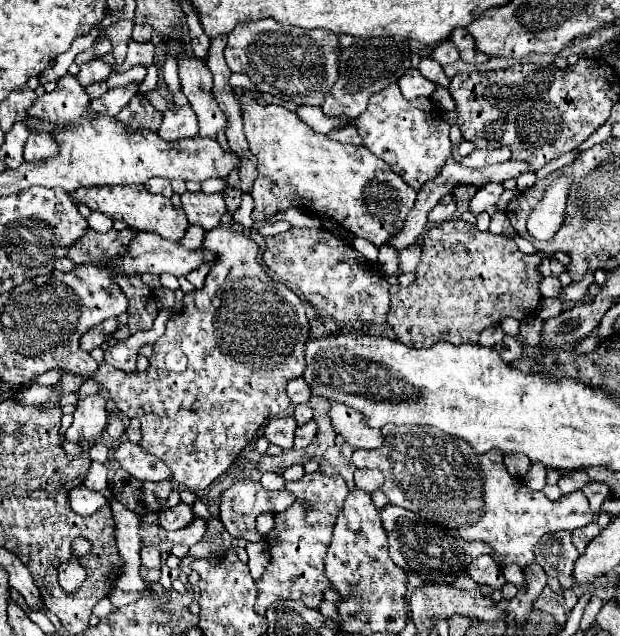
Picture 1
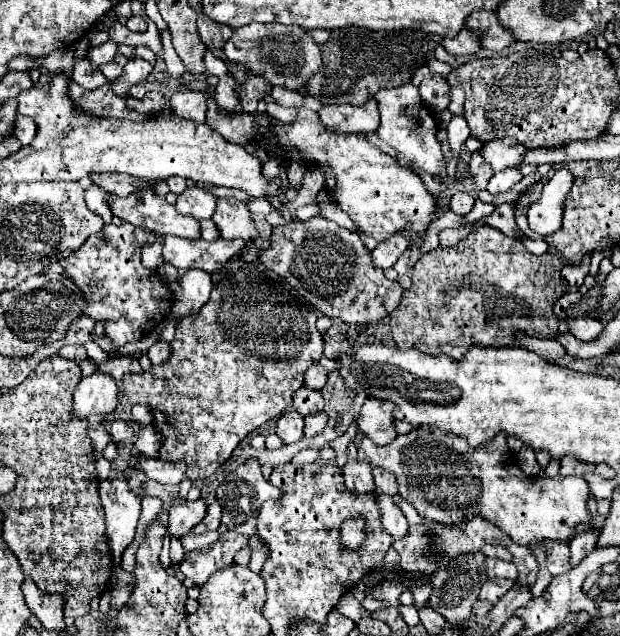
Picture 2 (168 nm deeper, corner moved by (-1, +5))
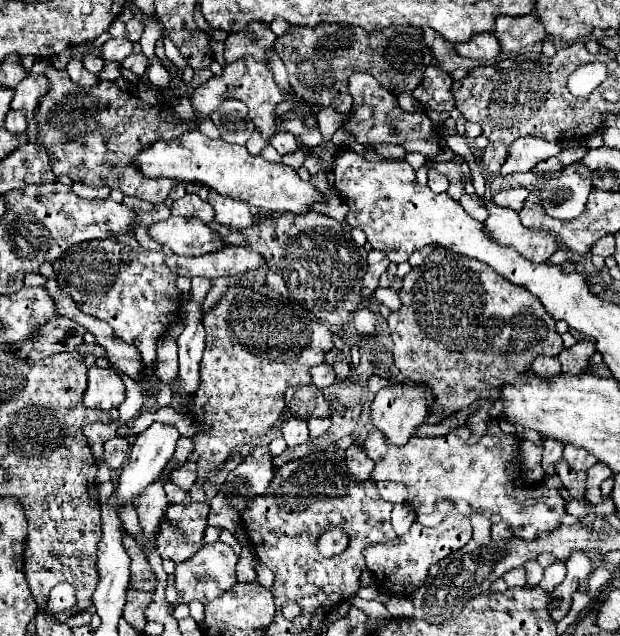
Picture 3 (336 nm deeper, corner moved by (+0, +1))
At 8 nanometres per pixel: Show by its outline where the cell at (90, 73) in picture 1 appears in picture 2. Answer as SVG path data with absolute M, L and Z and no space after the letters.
M107 41L107 43L99 45L99 47L91 47L91 51L89 51L89 61L91 61L91 65L101 67L101 65L113 61L115 53L117 53L117 43Z

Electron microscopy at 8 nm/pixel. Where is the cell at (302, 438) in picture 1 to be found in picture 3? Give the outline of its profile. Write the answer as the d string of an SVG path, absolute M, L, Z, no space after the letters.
M312 419L308 421L308 429L310 429L310 439L316 439L320 435L324 435L330 427L330 419Z

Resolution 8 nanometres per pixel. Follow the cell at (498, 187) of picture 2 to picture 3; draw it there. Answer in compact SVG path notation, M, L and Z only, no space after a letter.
M568 165L560 171L560 177L544 177L544 173L518 173L518 175L508 175L508 177L496 177L490 183L492 193L498 193L502 189L510 189L510 187L526 187L530 193L540 191L540 205L542 209L556 219L576 219L588 199L588 193L592 189L592 171L586 165Z

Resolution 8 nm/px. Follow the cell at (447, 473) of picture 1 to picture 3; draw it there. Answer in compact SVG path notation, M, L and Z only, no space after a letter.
M498 419L490 421L490 427L486 435L474 437L468 427L458 427L450 431L448 435L440 437L412 437L406 445L392 445L386 443L382 431L368 433L364 441L366 453L374 459L376 467L372 471L372 481L402 481L408 487L408 505L416 513L432 513L438 499L450 499L458 501L464 499L472 505L474 511L484 511L488 515L500 515L504 521L512 525L512 533L524 541L532 541L540 531L552 531L560 525L560 519L566 515L564 511L564 499L560 495L562 481L558 475L546 477L540 483L528 485L522 479L522 473L518 469L518 463L514 465L514 451L520 451L520 439L518 435L506 435L498 427Z

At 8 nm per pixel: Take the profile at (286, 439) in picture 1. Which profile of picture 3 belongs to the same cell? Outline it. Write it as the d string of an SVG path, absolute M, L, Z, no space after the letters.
M288 419L284 425L282 425L282 435L288 443L288 447L296 447L300 443L306 443L308 441L308 427L306 427L306 421L304 419Z

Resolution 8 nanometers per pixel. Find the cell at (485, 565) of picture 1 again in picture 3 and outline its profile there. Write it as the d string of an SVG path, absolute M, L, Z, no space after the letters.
M524 567L512 569L504 575L504 581L508 583L508 587L526 587L526 575L524 575Z

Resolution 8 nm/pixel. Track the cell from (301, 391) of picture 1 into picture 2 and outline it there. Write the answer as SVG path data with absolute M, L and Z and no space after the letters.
M315 363L311 365L307 371L305 371L305 387L311 387L315 391L323 389L323 385L327 383L327 375L329 375L329 369L321 363Z

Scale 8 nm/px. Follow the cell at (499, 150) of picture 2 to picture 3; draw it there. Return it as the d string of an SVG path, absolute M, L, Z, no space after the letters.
M522 137L510 145L508 159L502 165L502 175L510 175L516 171L530 171L536 163L558 155L562 147L558 143L548 143L538 137Z

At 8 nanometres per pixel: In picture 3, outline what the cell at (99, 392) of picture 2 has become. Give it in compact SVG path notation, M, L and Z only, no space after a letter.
M90 367L88 389L84 393L86 407L110 411L124 401L124 383L114 367Z

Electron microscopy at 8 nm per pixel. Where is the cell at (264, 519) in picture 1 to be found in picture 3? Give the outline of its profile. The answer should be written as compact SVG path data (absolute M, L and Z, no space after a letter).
M216 541L212 545L204 545L192 559L188 559L186 563L178 563L176 565L176 589L178 593L182 593L180 603L190 605L192 601L200 601L210 603L212 599L216 599L218 595L222 595L224 591L228 591L230 587L234 587L236 583L236 555L230 549L230 545Z

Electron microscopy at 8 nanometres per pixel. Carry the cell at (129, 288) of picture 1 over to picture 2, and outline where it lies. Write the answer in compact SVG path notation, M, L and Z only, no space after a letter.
M131 223L123 225L105 225L99 235L93 235L79 247L79 251L71 253L67 259L61 261L65 267L65 273L79 283L83 295L89 299L89 305L83 309L85 315L91 315L95 321L107 321L105 323L105 335L113 341L115 347L121 347L125 343L141 339L145 333L149 333L155 325L159 325L171 309L171 291L167 285L159 283L159 277L155 271L149 271L141 265L141 247L145 243L153 243L155 235L149 231L143 231L141 227L135 227Z

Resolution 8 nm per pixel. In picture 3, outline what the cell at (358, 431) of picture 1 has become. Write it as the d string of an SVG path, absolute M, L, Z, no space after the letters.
M392 383L376 393L376 399L372 403L372 423L378 431L386 435L386 439L394 445L406 445L408 439L416 433L416 427L420 427L426 421L428 409L432 403L432 391L424 383Z

